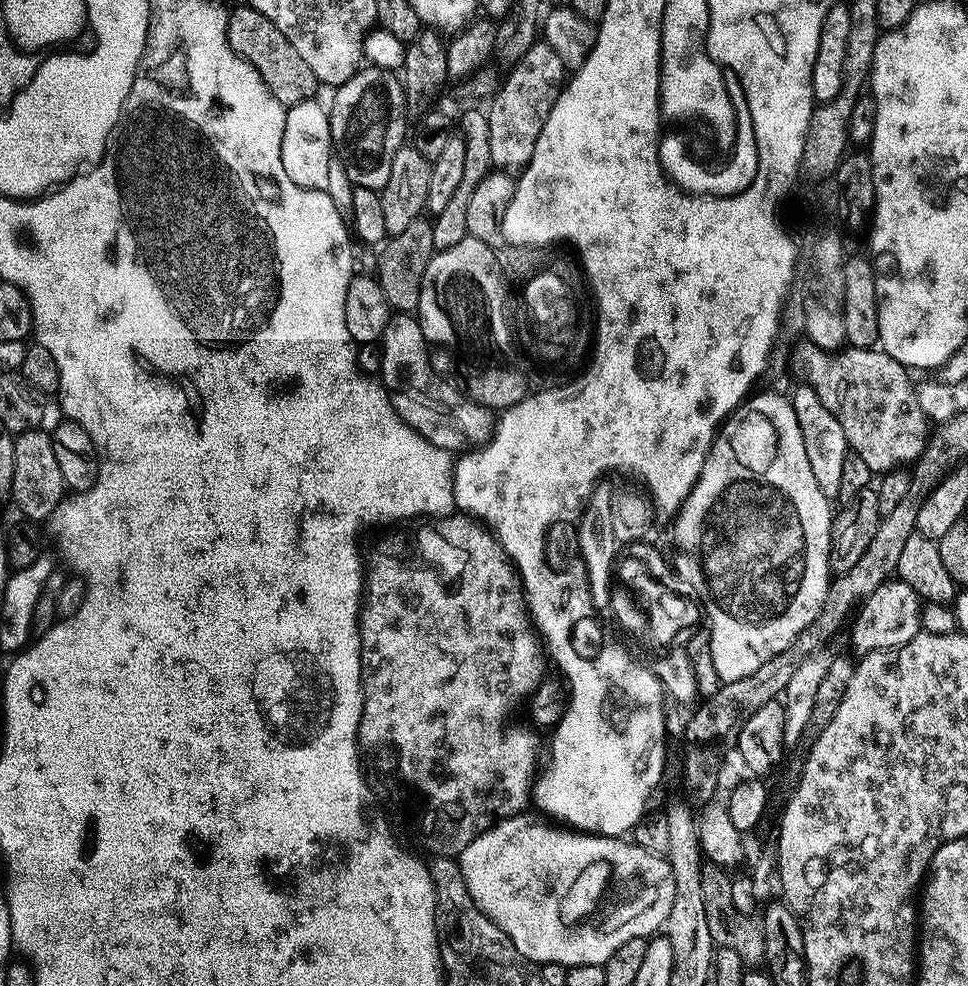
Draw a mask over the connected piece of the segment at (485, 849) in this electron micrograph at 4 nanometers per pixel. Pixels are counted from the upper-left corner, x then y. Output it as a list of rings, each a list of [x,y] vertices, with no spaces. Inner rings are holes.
[[[509,816],[507,820],[499,821],[487,828],[481,836],[474,838],[474,842],[470,842],[470,846],[466,846],[466,850],[462,850],[458,857],[458,863],[462,870],[462,878],[466,882],[466,890],[470,894],[470,898],[475,902],[476,908],[488,919],[493,920],[502,931],[510,938],[510,942],[514,942],[514,946],[518,950],[518,954],[522,954],[533,965],[543,966],[548,964],[562,964],[565,966],[571,966],[573,964],[585,963],[586,956],[583,956],[580,952],[574,952],[570,944],[562,944],[562,940],[570,940],[570,936],[562,936],[562,928],[558,922],[554,922],[554,930],[550,928],[550,932],[554,932],[554,936],[550,938],[548,942],[548,918],[578,918],[580,916],[580,910],[588,910],[598,894],[598,890],[602,888],[602,882],[604,882],[604,874],[606,874],[606,862],[620,862],[620,858],[628,858],[628,862],[632,862],[634,858],[644,858],[642,849],[639,843],[633,842],[631,844],[628,838],[617,838],[615,836],[601,836],[599,834],[585,834],[579,830],[565,830],[563,827],[551,828],[548,824],[520,824],[522,822],[520,816]],[[590,866],[596,866],[598,868],[598,874],[590,876]]]

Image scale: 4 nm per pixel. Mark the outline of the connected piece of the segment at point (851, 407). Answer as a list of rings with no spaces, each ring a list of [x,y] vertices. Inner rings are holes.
[[[807,338],[800,340],[792,352],[790,368],[793,374],[800,379],[797,381],[805,382],[814,389],[823,406],[838,418],[839,425],[846,434],[849,449],[856,452],[874,474],[893,471],[896,467],[905,465],[902,464],[904,462],[915,463],[926,446],[930,435],[930,428],[928,428],[930,424],[924,418],[920,419],[919,424],[914,422],[914,414],[911,410],[916,406],[918,408],[920,402],[917,402],[918,398],[914,394],[909,369],[896,359],[890,358],[881,348],[868,349],[850,346],[837,353],[839,355],[837,362],[833,353],[817,347]]]

